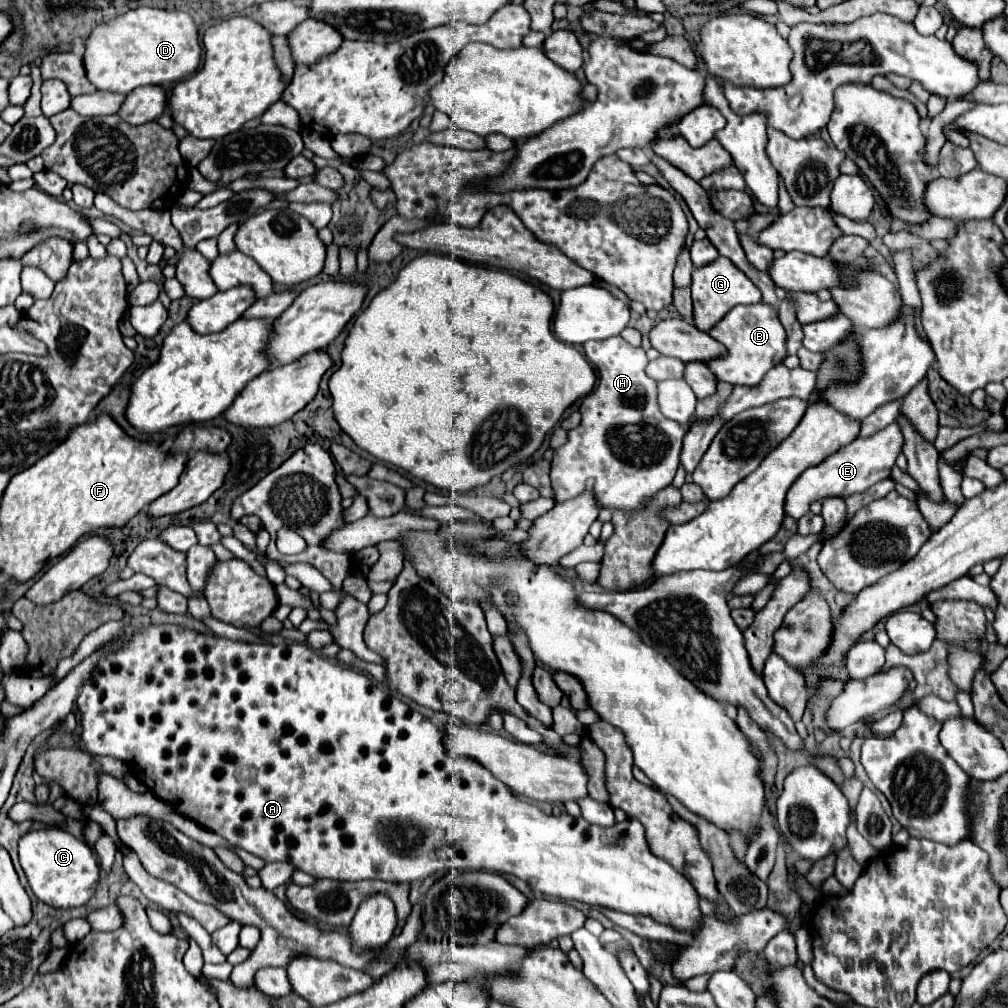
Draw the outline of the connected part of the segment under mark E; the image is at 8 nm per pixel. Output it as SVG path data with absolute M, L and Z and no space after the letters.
M897 422L885 426L883 430L875 432L873 436L855 438L851 444L847 444L841 450L827 456L821 464L807 468L799 476L799 480L795 480L795 484L791 486L791 490L787 494L787 504L785 504L787 516L799 520L801 516L805 516L809 512L809 506L813 500L823 500L829 496L847 498L847 494L863 492L863 490L867 490L867 486L873 486L881 480L891 478L891 468L895 466L895 460L901 454L901 448L903 448L903 432Z

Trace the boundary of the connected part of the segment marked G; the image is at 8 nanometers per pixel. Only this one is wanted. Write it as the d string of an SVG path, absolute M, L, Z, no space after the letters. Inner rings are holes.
M723 256L709 262L707 266L693 270L691 280L691 292L693 292L693 324L695 328L709 332L733 306L737 304L753 304L761 300L759 288L739 270L735 264Z

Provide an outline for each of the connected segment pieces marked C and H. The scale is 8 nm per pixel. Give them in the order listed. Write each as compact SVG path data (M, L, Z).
M61 828L29 830L19 840L19 860L33 894L53 908L83 906L99 882L99 862L87 844Z
M621 336L609 338L607 342L587 342L583 348L587 360L595 366L599 374L599 382L581 402L581 426L569 432L567 444L561 446L553 456L551 486L555 490L555 500L563 502L575 498L585 490L587 482L591 482L595 498L599 498L601 506L627 512L639 510L643 502L647 502L651 496L663 490L663 486L669 486L673 482L675 470L679 466L679 452L685 430L677 422L671 422L669 418L663 418L663 414L659 414L655 398L657 384L645 374L645 366L649 360L643 348L627 344Z

